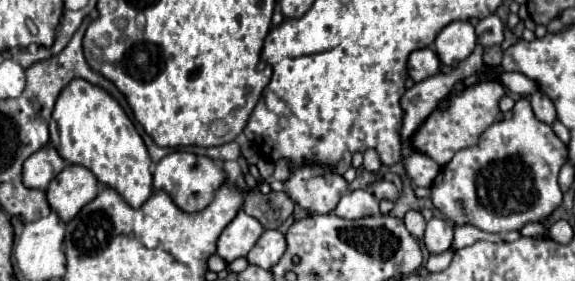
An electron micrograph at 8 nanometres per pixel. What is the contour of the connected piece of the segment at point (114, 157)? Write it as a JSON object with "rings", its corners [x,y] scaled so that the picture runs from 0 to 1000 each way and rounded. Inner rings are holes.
{"rings":[[[127,281],[96,367],[85,473],[85,516],[96,523],[113,580],[155,601],[176,658],[200,673],[231,744],[242,744],[266,687],[263,566],[252,509],[231,431],[186,324],[144,281]]]}

